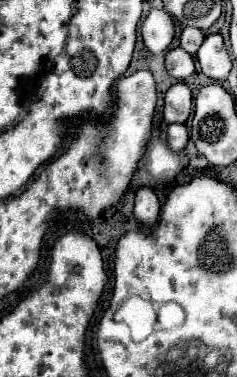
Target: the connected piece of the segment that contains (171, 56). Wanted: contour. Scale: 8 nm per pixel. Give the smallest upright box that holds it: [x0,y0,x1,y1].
[165,48,195,80]

